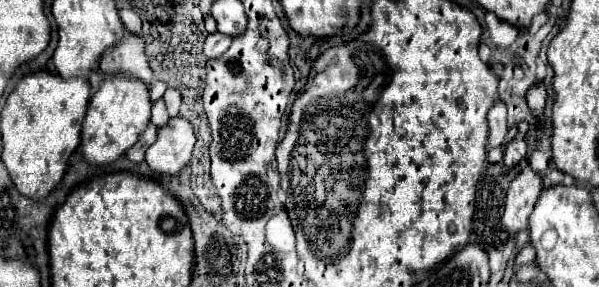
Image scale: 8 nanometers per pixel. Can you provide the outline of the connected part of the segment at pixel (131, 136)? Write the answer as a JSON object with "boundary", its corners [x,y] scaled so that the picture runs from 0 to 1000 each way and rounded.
{"boundary":[[[175,268],[165,317],[149,352],[132,505],[135,547],[149,575],[179,575],[195,561],[242,456],[252,408],[252,366],[249,310],[235,282],[219,282],[212,268]]]}

